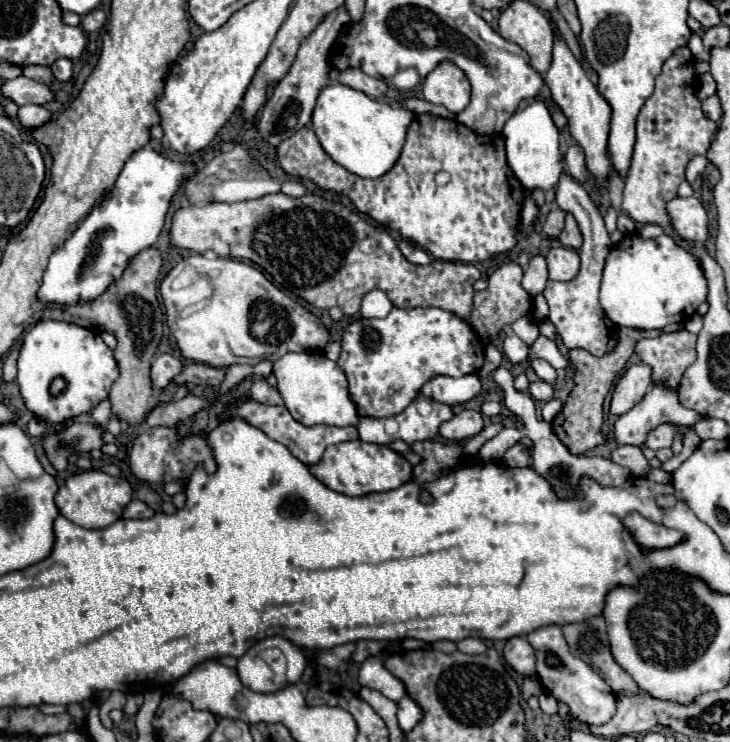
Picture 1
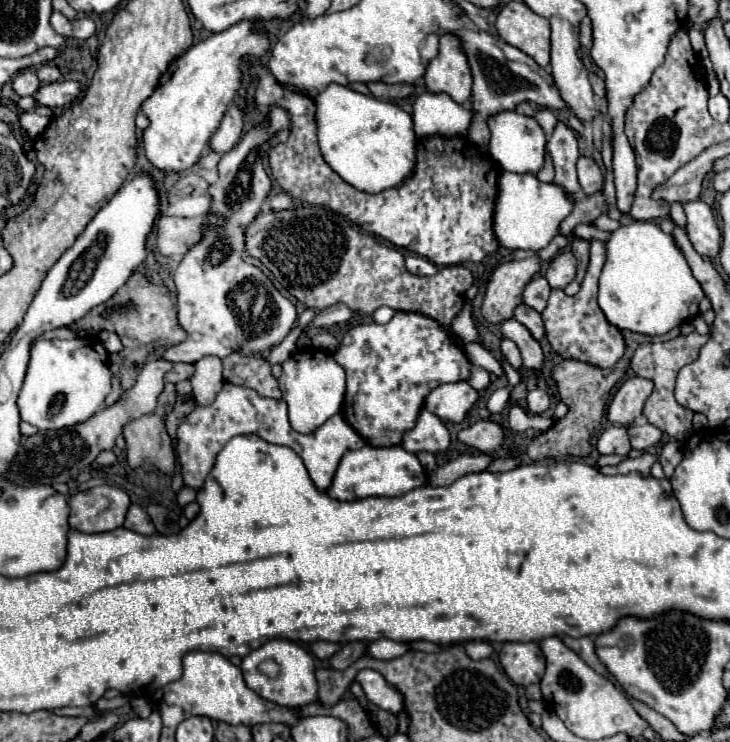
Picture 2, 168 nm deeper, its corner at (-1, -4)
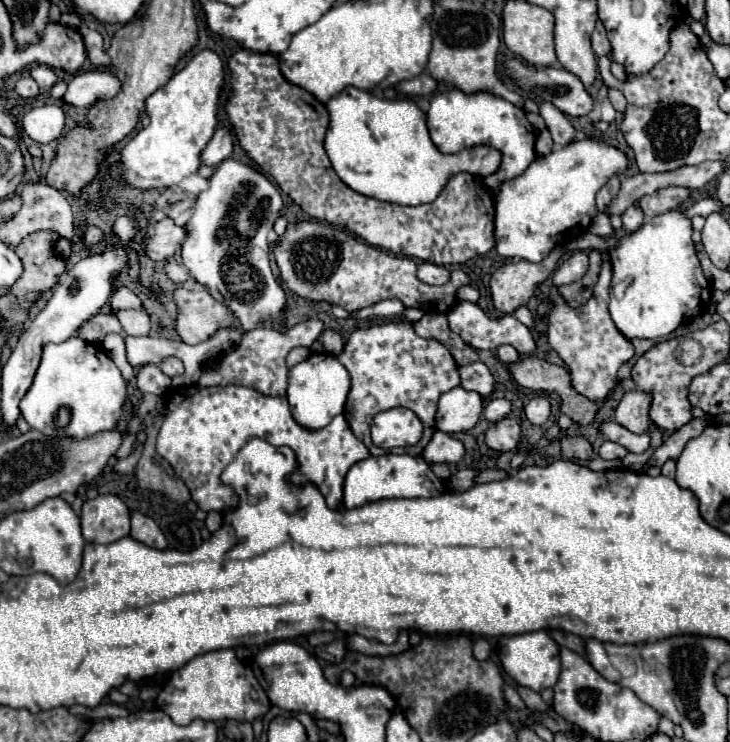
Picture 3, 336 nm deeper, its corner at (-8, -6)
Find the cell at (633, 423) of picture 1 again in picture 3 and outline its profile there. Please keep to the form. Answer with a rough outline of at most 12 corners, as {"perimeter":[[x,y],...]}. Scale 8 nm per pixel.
{"perimeter":[[605,440],[599,456],[603,460],[625,458],[627,450]]}

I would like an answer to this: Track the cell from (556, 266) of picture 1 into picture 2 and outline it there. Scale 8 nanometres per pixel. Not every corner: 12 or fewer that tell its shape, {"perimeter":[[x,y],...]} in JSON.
{"perimeter":[[570,250],[552,258],[544,276],[552,288],[566,288],[576,276]]}

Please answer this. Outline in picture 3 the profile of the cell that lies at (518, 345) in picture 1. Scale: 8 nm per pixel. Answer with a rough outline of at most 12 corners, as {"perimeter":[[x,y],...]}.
{"perimeter":[[507,344],[497,348],[499,360],[513,364],[521,360],[519,352]]}

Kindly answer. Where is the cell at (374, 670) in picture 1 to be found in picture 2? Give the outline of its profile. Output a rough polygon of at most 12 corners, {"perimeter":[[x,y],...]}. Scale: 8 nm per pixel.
{"perimeter":[[360,670],[366,698],[390,714],[402,712],[402,696],[376,670]]}

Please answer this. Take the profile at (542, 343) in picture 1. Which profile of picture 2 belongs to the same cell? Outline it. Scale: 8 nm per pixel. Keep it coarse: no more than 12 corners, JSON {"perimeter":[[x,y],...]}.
{"perimeter":[[526,304],[514,310],[536,340],[544,338],[542,316]]}

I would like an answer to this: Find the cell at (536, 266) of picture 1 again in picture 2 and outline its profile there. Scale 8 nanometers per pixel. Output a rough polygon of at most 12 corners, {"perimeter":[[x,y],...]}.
{"perimeter":[[536,276],[524,288],[524,302],[542,312],[550,296],[550,284]]}

